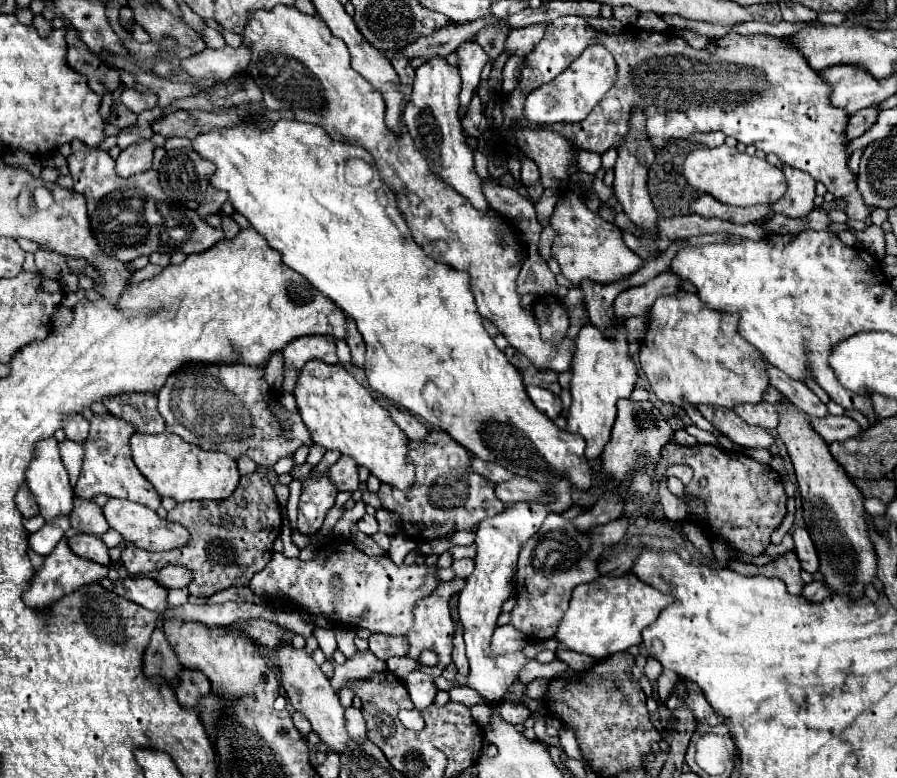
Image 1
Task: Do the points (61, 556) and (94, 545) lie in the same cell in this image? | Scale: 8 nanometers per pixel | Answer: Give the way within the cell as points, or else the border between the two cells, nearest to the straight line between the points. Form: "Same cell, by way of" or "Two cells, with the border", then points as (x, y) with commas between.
Two cells, with the border (67, 539), (70, 549), (78, 557), (88, 559), (88, 561), (93, 561), (100, 565), (110, 566)

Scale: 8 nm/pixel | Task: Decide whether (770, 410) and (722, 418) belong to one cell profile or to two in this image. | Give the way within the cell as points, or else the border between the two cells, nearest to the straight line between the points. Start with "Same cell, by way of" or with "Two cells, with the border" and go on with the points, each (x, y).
Two cells, with the border (733, 409), (734, 413), (738, 415), (739, 418), (742, 418), (748, 425), (764, 427), (764, 429), (769, 429), (774, 432)

